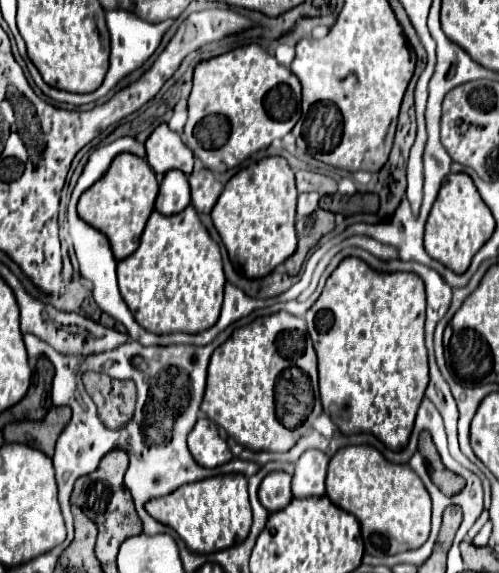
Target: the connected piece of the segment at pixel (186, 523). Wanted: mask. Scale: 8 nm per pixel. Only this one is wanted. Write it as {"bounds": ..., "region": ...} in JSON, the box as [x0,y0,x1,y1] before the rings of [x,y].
{"bounds":[145,473,251,553],"region":[[[239,473],[217,475],[205,481],[181,485],[171,495],[151,499],[145,509],[159,523],[173,527],[179,537],[187,543],[187,547],[195,553],[215,553],[219,549],[233,547],[249,535],[251,527],[247,477],[241,477]]]}

